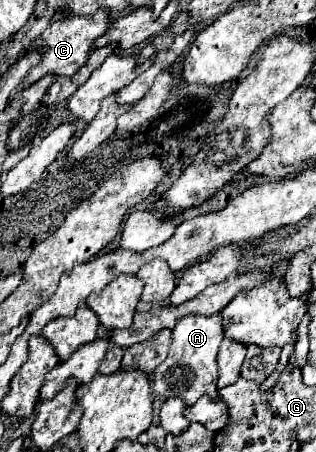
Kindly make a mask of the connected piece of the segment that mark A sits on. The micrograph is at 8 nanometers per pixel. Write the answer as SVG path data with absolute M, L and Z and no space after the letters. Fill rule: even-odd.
M219 314L211 316L187 316L177 322L173 328L173 342L169 348L169 356L165 362L157 366L153 372L153 392L159 398L171 398L177 396L185 404L193 404L199 396L209 396L219 400L215 378L217 376L217 352L219 344L223 340L223 326Z

